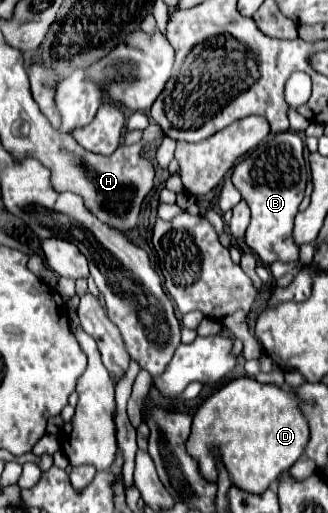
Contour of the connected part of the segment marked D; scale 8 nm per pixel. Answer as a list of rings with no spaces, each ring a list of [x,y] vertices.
[[[240,377],[230,381],[226,387],[216,391],[212,397],[208,397],[200,409],[194,413],[194,423],[192,423],[192,435],[188,439],[188,453],[198,459],[200,463],[200,473],[216,481],[216,461],[210,455],[212,447],[220,447],[222,461],[232,477],[232,483],[238,485],[244,491],[250,493],[264,493],[278,477],[280,473],[288,471],[304,453],[308,439],[310,439],[310,423],[308,417],[302,413],[300,407],[300,397],[294,393],[292,387],[278,387],[274,383],[262,385],[252,377]]]

